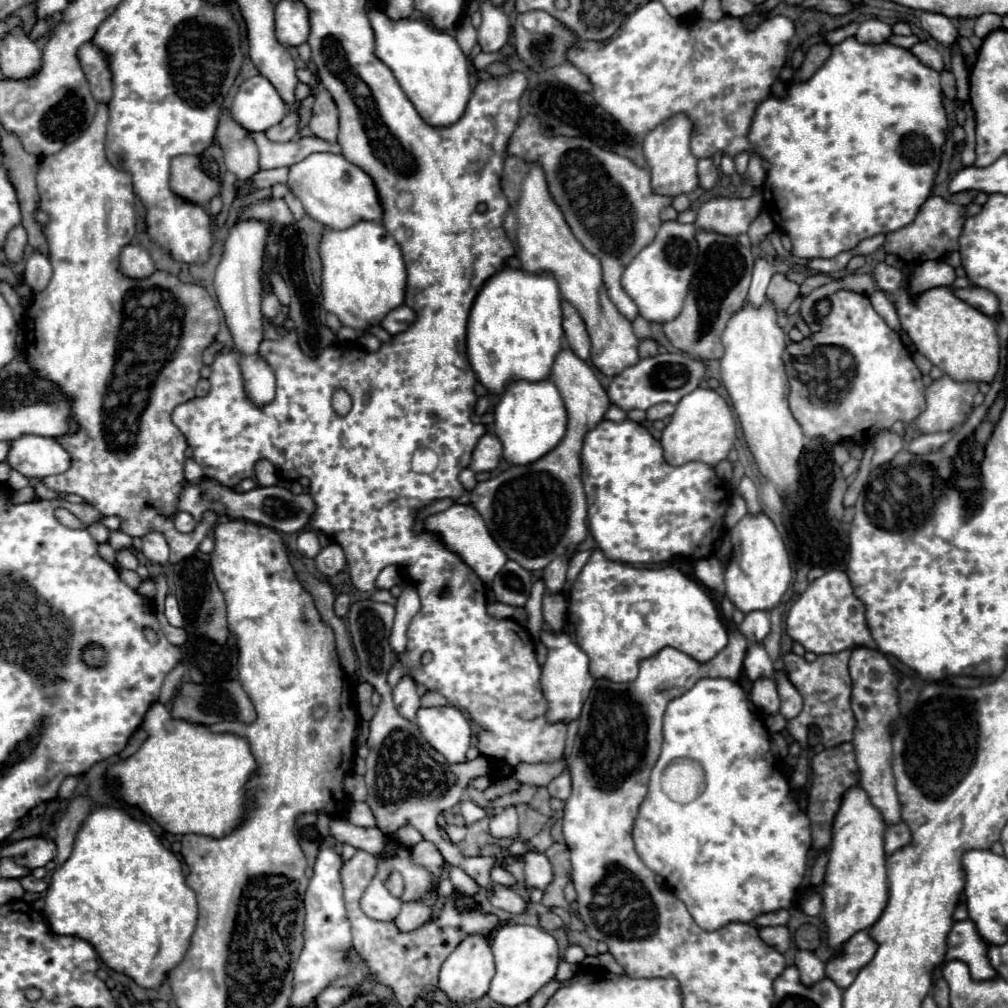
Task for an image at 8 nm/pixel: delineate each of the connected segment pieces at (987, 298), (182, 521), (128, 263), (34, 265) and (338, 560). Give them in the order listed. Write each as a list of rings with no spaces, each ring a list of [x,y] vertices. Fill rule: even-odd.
[[[955,289],[955,295],[961,297],[963,301],[967,301],[971,307],[979,309],[981,313],[989,315],[989,317],[997,317],[999,315],[999,299],[987,291],[987,289]]]
[[[177,513],[177,517],[175,517],[175,529],[177,531],[181,531],[181,533],[191,533],[193,529],[195,529],[195,521],[193,521],[193,517],[189,515],[189,513]]]
[[[127,245],[119,255],[119,271],[131,279],[143,279],[149,277],[155,271],[155,267],[141,245]]]
[[[35,251],[31,257],[27,257],[23,281],[31,287],[33,293],[39,293],[47,287],[49,279],[51,279],[51,261]]]
[[[331,543],[329,547],[321,549],[321,553],[315,557],[315,567],[321,575],[333,577],[345,567],[345,553],[337,543]]]

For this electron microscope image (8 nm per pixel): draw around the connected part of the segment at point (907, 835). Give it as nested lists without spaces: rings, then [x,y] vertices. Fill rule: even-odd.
[[[905,823],[887,827],[887,831],[885,831],[885,853],[887,855],[891,855],[897,849],[907,847],[909,843],[911,843],[911,831]]]

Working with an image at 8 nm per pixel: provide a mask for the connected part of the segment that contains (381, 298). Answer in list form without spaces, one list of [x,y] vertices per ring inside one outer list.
[[[359,221],[357,225],[323,233],[319,255],[323,263],[323,307],[337,315],[341,325],[365,333],[371,325],[379,325],[383,317],[405,303],[407,271],[397,241],[387,235],[377,221]]]

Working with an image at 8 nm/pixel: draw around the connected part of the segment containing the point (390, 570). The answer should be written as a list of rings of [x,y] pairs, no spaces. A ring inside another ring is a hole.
[[[387,567],[379,573],[377,577],[377,589],[391,589],[395,585],[395,577],[399,575],[399,569],[397,567]]]

